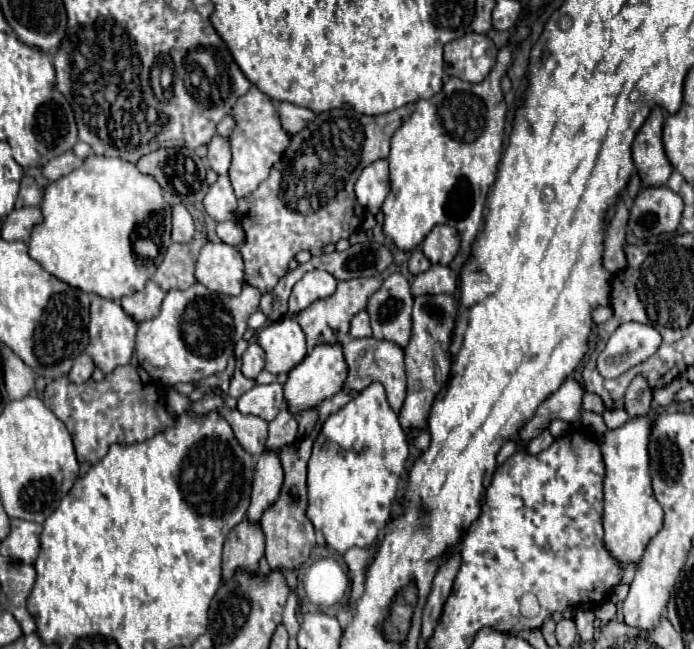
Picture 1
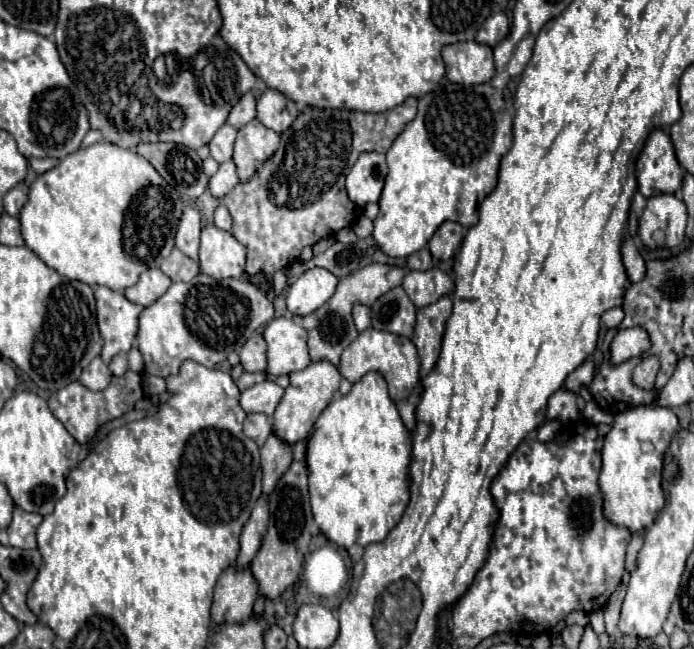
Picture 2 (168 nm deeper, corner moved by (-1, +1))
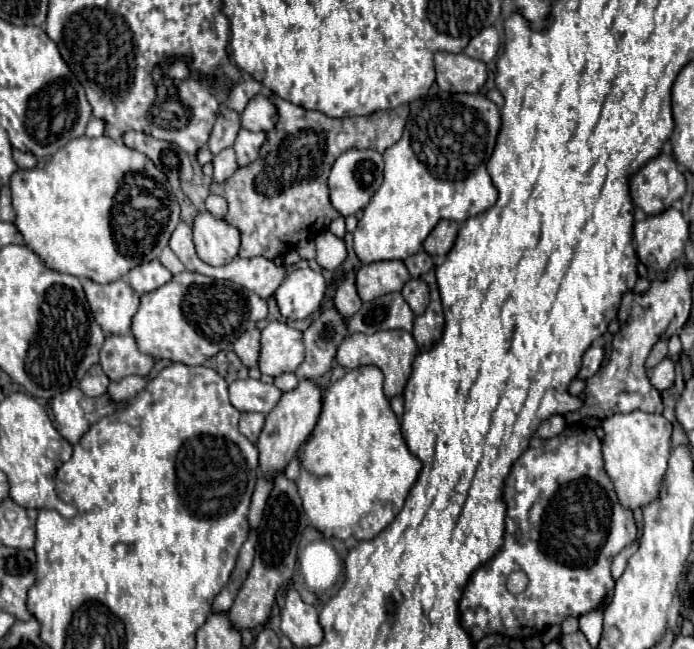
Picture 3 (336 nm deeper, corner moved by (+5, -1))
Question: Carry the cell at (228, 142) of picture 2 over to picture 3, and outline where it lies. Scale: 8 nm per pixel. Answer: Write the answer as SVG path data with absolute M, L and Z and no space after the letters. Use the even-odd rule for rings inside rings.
M222 107L222 111L220 111L220 115L216 119L216 125L214 125L212 133L210 133L210 141L208 141L210 153L218 155L222 149L232 147L240 127L242 127L240 115L230 111L228 107Z

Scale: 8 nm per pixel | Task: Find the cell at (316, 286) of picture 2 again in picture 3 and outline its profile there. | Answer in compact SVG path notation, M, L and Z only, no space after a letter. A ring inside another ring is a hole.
M302 265L282 281L274 297L280 313L286 319L306 319L316 309L320 309L326 287L328 283L322 273L316 273L308 265Z

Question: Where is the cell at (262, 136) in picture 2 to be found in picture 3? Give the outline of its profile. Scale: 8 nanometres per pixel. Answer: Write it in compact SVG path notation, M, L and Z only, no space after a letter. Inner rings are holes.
M240 129L238 139L234 141L238 165L246 167L246 165L254 163L258 159L258 153L260 153L260 147L262 147L264 141L266 141L266 133L262 133L262 131L254 133L254 131L248 131L248 129Z

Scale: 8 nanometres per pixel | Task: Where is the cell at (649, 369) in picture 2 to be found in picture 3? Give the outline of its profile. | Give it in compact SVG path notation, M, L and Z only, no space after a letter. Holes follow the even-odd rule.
M660 339L660 341L652 347L652 351L650 351L648 359L646 359L646 371L654 369L654 367L666 357L666 353L668 353L668 341L666 341L666 339Z

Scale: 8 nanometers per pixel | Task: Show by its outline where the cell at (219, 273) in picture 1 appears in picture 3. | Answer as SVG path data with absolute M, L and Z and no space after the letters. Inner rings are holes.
M204 211L194 219L192 229L196 253L204 263L222 267L238 255L240 235L226 221L218 221L208 211Z

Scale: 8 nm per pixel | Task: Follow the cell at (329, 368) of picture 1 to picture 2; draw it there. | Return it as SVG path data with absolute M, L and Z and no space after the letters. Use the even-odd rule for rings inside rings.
M316 361L302 371L290 373L290 385L272 417L272 429L276 429L276 433L280 433L284 441L292 441L292 445L298 441L306 441L314 429L316 417L328 407L334 393L338 391L338 385L340 385L340 371L328 361Z

